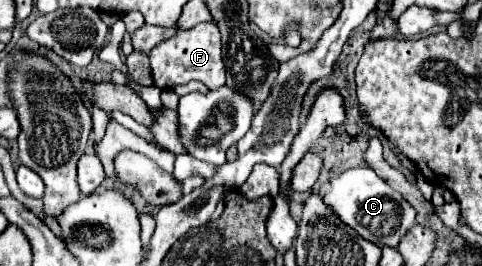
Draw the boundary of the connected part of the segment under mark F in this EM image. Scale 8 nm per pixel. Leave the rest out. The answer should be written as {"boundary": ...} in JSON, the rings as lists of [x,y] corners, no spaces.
{"boundary":[[[202,22],[186,32],[176,32],[172,38],[158,44],[150,54],[152,78],[154,86],[160,90],[170,90],[178,84],[186,84],[190,80],[202,80],[210,90],[218,90],[224,86],[222,74],[222,52],[220,52],[220,30],[214,22]]]}

